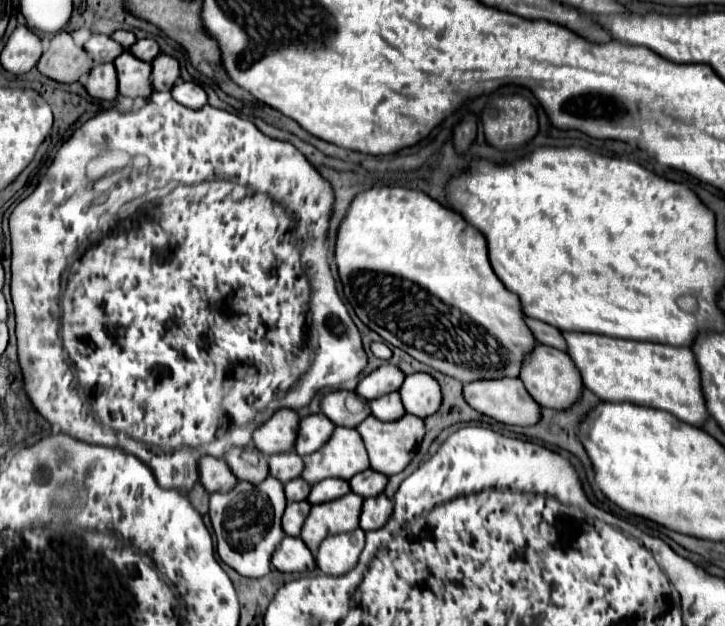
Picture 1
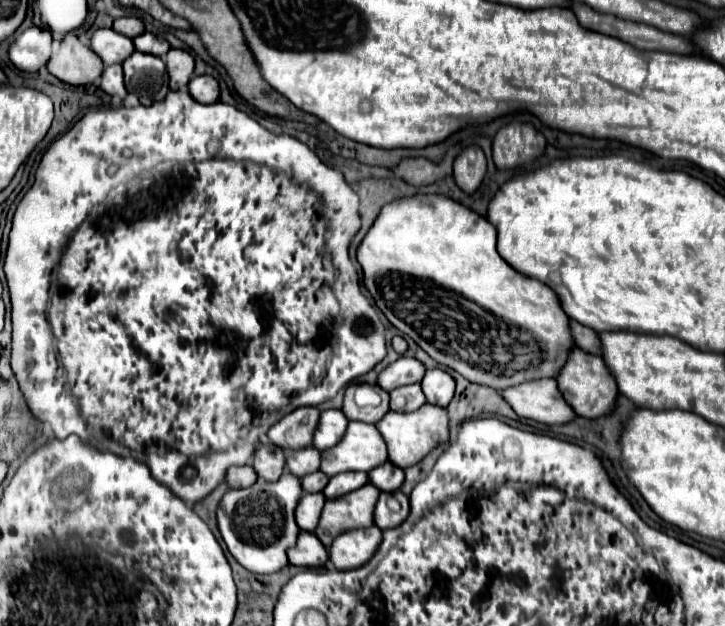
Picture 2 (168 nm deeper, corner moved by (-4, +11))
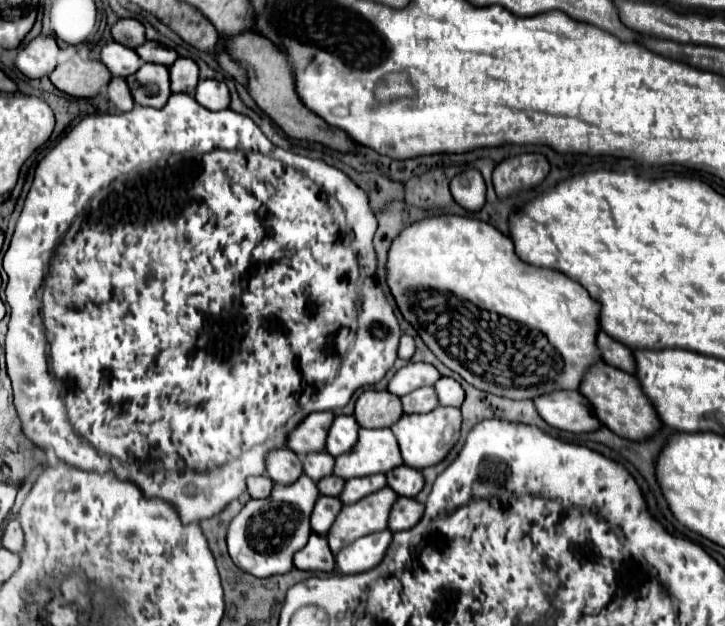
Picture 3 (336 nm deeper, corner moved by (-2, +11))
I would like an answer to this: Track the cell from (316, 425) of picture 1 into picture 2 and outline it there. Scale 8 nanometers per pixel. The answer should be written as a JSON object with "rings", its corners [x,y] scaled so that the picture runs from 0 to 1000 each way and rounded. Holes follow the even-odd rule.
{"rings":[[[470,655],[443,658],[443,671],[440,671],[440,681],[434,687],[432,712],[437,719],[448,719],[448,716],[465,709],[465,703],[470,703],[470,696],[476,693],[479,677],[481,677],[481,671],[476,668],[476,661]]]}

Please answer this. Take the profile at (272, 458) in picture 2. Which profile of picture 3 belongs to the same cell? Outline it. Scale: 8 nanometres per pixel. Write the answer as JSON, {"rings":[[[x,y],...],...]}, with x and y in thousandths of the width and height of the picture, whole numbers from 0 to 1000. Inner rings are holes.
{"rings":[[[399,716],[374,719],[366,732],[366,757],[377,773],[401,773],[401,767],[410,767],[418,757],[412,728]]]}

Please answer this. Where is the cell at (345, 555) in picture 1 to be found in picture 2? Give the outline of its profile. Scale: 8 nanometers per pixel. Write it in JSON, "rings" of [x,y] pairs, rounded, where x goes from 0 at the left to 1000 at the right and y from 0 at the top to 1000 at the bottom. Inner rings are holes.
{"rings":[[[520,840],[473,850],[454,875],[454,895],[465,911],[495,907],[512,895],[528,863],[528,850]]]}

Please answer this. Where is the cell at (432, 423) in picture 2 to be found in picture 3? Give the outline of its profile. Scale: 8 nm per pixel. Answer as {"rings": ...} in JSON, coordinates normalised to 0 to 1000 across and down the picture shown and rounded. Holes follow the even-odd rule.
{"rings":[[[606,649],[606,652],[600,652],[597,658],[589,658],[589,661],[556,661],[539,681],[539,690],[548,700],[556,741],[578,751],[578,748],[586,748],[586,744],[597,744],[597,741],[608,738],[617,728],[617,722],[633,703],[633,684],[636,684],[633,652]]]}

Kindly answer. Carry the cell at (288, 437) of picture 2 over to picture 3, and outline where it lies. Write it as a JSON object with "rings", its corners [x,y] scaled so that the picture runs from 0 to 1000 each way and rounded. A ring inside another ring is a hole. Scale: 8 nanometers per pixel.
{"rings":[[[429,658],[396,693],[396,716],[404,719],[410,728],[448,719],[448,700],[457,671],[459,658]]]}

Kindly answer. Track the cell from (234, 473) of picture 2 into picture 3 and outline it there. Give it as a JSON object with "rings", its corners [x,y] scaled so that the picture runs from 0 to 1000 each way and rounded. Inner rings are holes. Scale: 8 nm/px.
{"rings":[[[346,760],[341,764],[341,789],[346,796],[363,796],[368,786],[374,786],[377,770],[368,760]]]}

